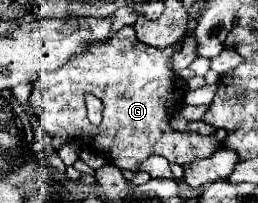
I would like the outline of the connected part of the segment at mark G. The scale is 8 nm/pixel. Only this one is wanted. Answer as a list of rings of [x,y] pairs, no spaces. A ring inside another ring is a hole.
[[[122,26],[104,44],[86,48],[82,54],[76,54],[68,64],[64,64],[56,72],[38,76],[32,84],[32,94],[30,94],[30,104],[34,108],[34,114],[38,116],[38,122],[42,124],[42,128],[44,128],[44,122],[64,124],[62,130],[66,130],[66,122],[80,122],[80,128],[82,128],[82,122],[86,122],[84,120],[84,112],[86,112],[84,94],[92,92],[94,96],[102,98],[104,118],[102,118],[102,124],[92,134],[92,148],[96,148],[100,154],[104,154],[108,160],[112,160],[114,166],[118,166],[122,170],[130,170],[132,174],[136,174],[138,164],[144,162],[152,154],[164,156],[170,164],[180,164],[180,166],[186,166],[196,158],[210,156],[214,150],[218,150],[218,144],[220,144],[218,140],[214,140],[212,136],[174,132],[168,128],[168,118],[180,106],[186,92],[186,85],[180,82],[174,71],[167,66],[168,56],[176,50],[178,50],[178,46],[154,48],[150,44],[144,44],[136,38],[132,26]]]

